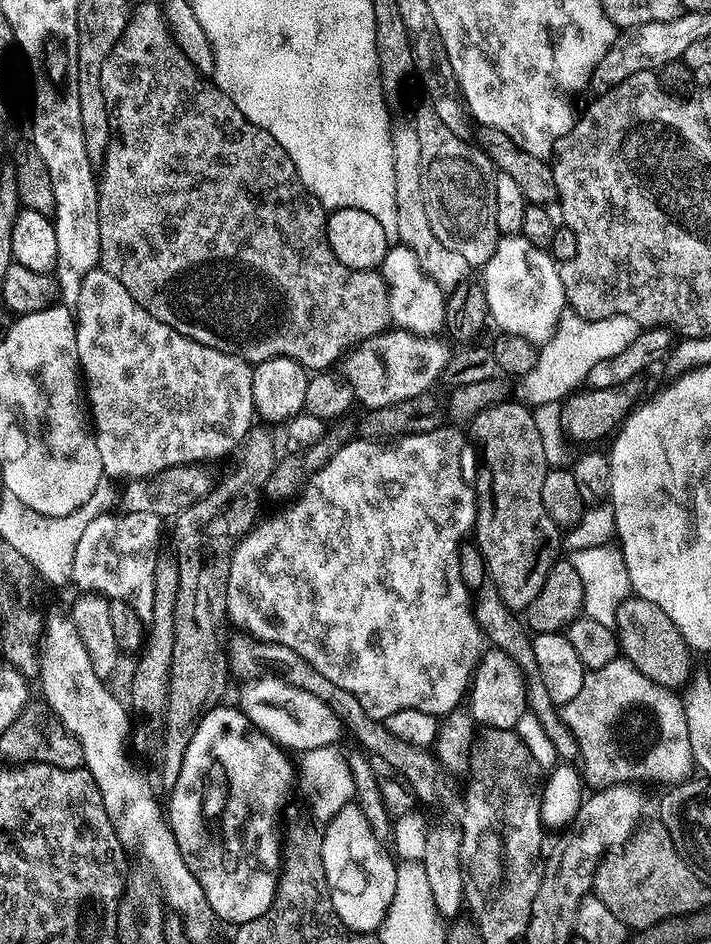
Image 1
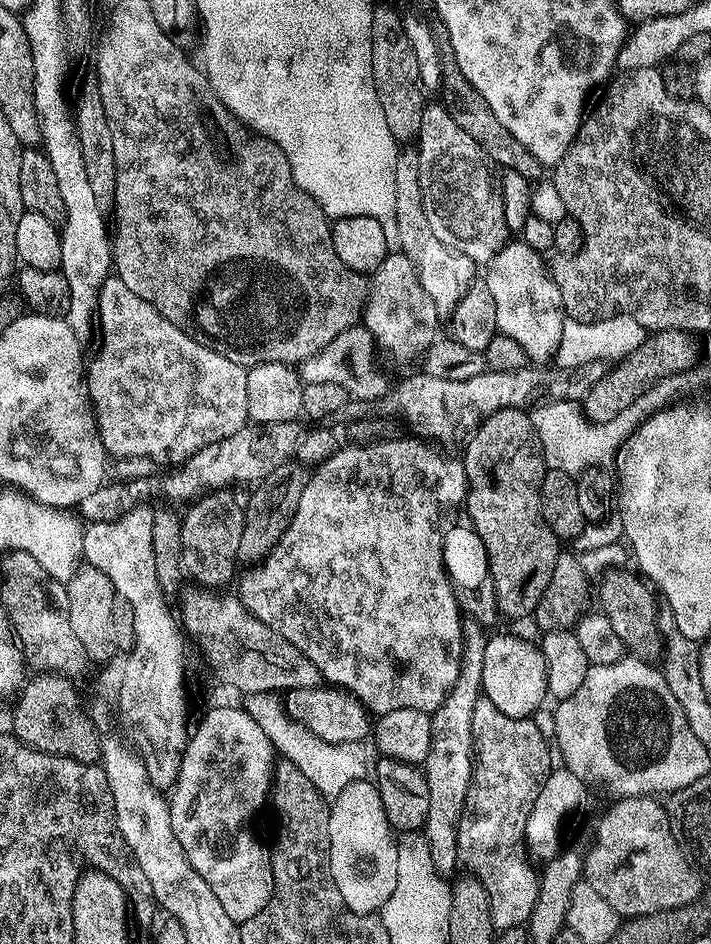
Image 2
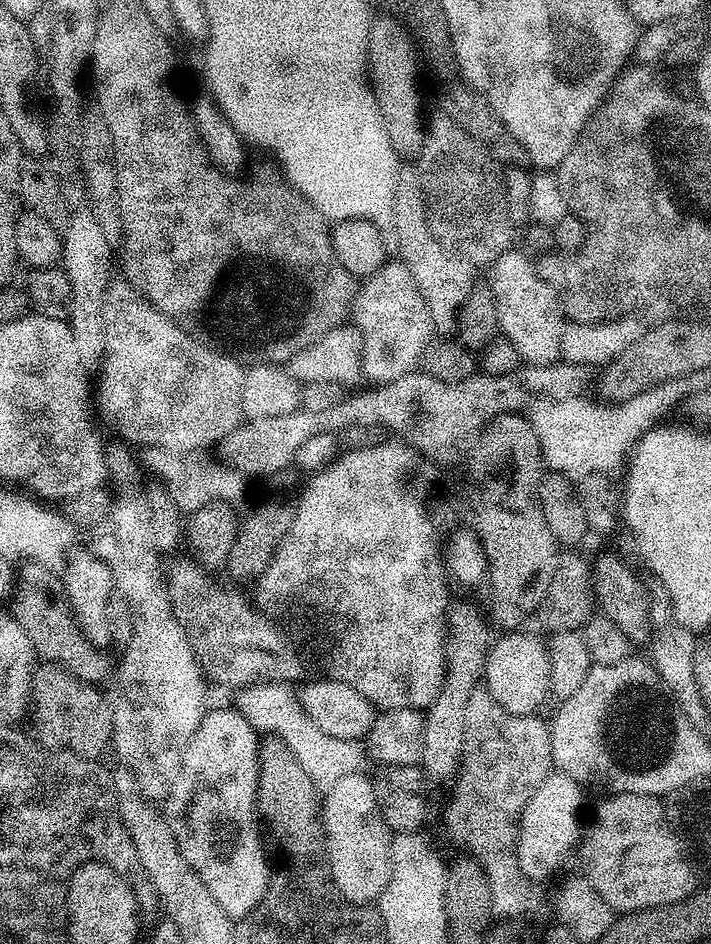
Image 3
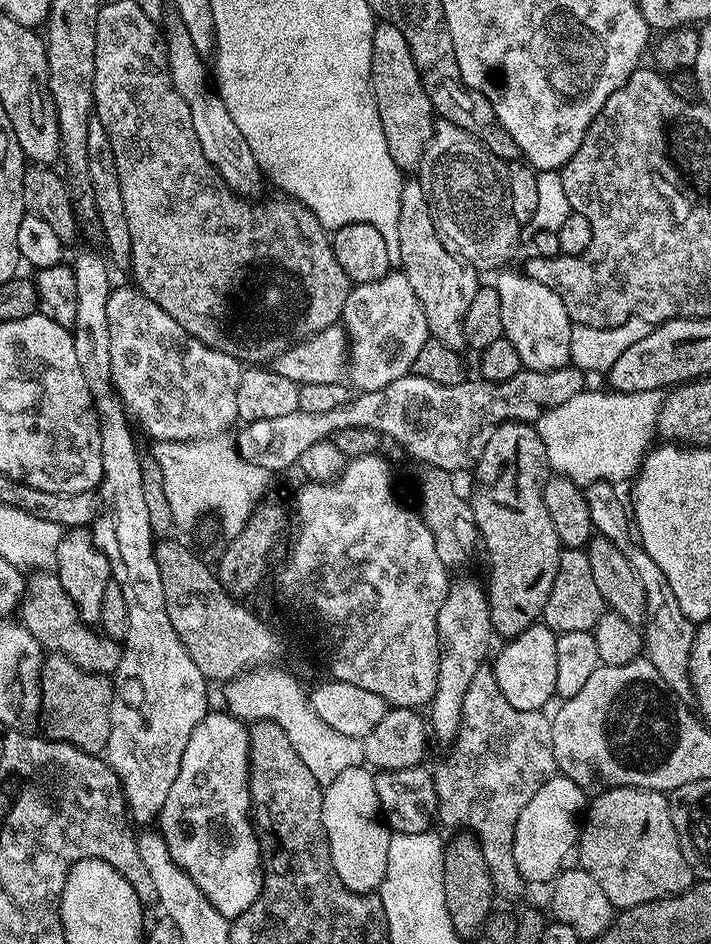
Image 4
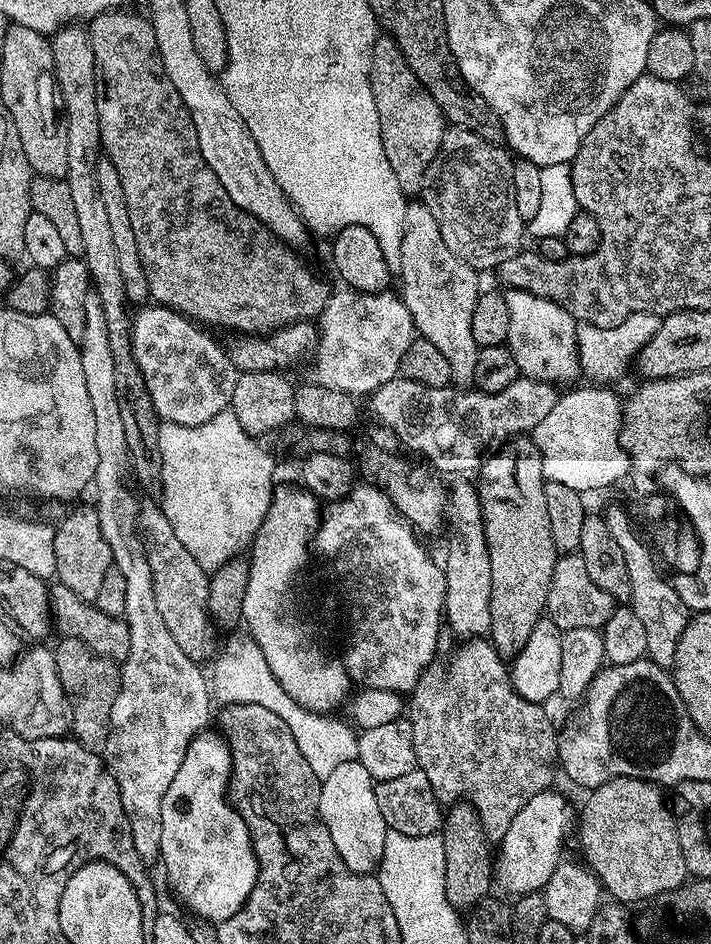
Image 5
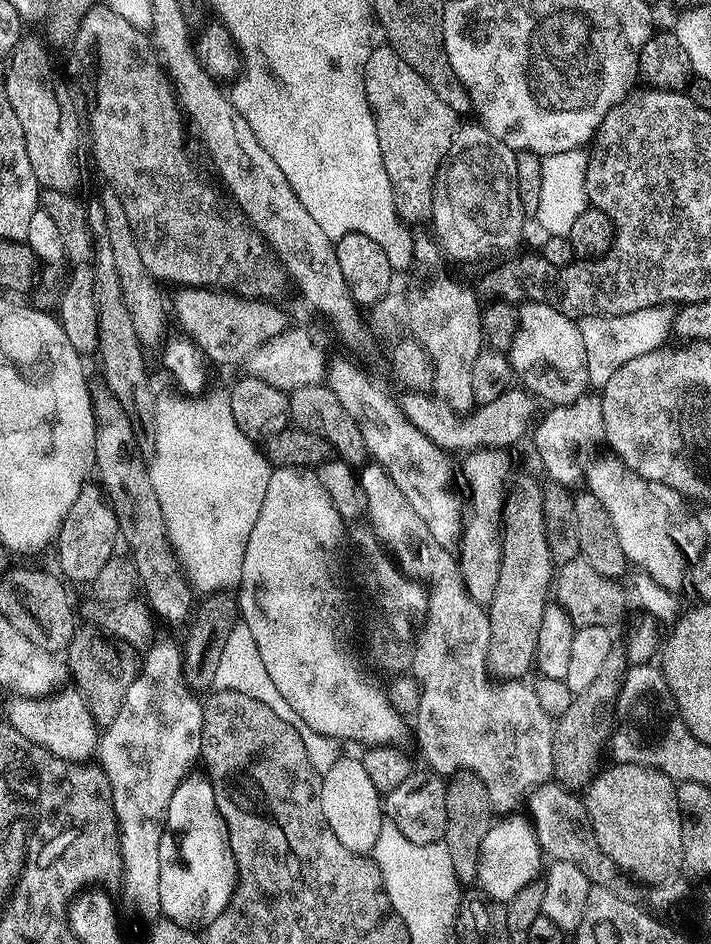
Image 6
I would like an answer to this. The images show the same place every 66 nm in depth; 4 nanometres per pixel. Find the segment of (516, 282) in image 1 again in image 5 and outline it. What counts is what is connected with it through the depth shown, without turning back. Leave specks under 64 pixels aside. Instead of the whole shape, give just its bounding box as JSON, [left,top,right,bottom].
[504,289,581,386]

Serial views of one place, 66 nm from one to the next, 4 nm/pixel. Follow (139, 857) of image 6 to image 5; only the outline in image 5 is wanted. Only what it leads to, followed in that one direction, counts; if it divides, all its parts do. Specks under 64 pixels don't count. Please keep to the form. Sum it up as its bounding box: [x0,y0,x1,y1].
[78,298,210,862]

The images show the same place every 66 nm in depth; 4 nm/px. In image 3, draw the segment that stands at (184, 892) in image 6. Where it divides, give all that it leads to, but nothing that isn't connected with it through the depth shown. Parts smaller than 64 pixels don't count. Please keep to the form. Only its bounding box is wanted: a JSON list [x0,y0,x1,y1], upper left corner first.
[162,707,270,922]

